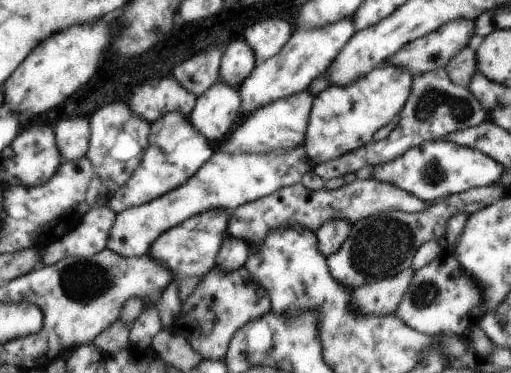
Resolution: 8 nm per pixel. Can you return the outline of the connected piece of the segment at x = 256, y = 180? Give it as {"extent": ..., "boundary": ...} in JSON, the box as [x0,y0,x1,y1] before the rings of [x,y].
{"extent":[108,145,311,257],"boundary":[[[303,145],[284,154],[225,153],[216,151],[199,171],[181,187],[146,203],[117,214],[110,230],[108,248],[123,257],[141,257],[150,253],[154,243],[169,230],[210,209],[235,209],[258,200],[279,188],[296,183],[303,173],[311,171]]]}

